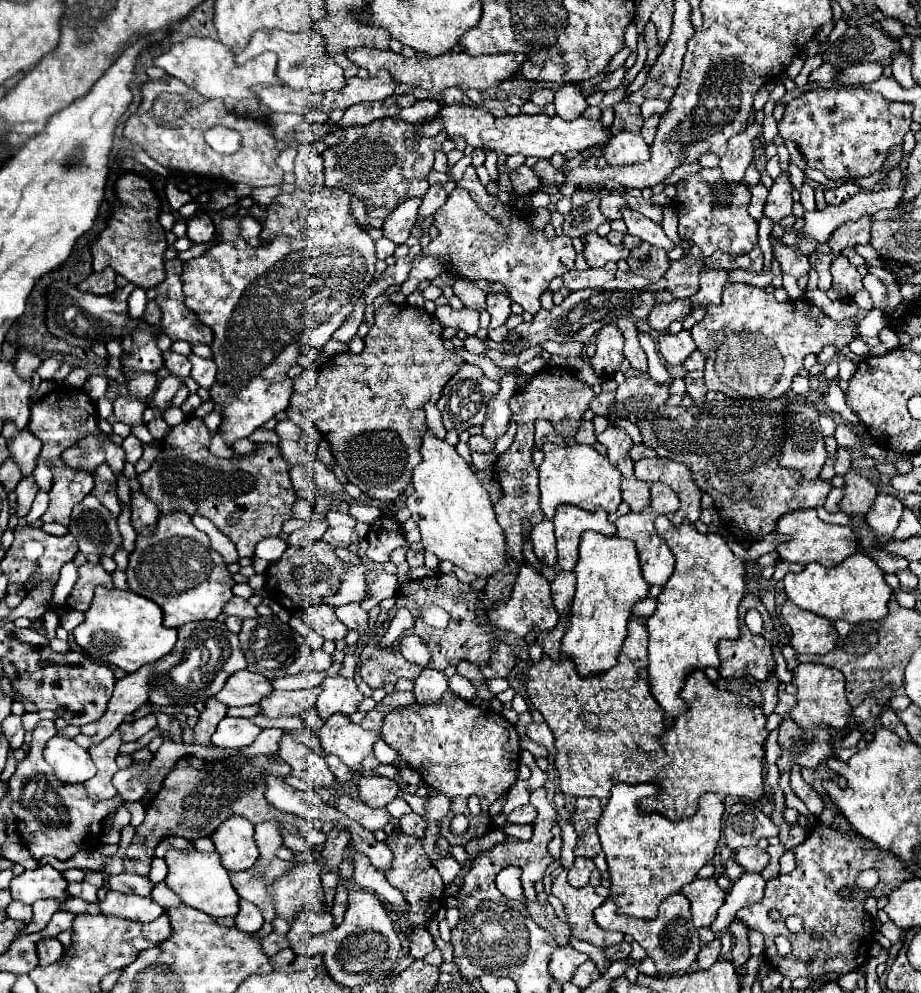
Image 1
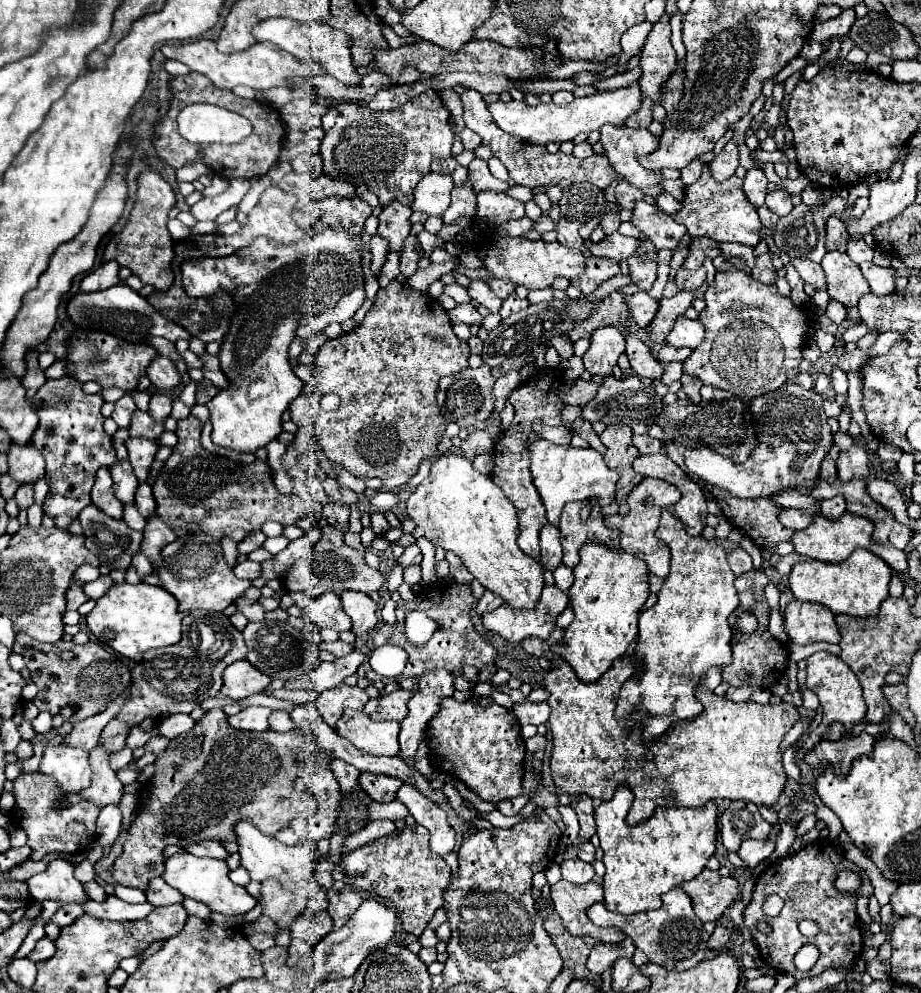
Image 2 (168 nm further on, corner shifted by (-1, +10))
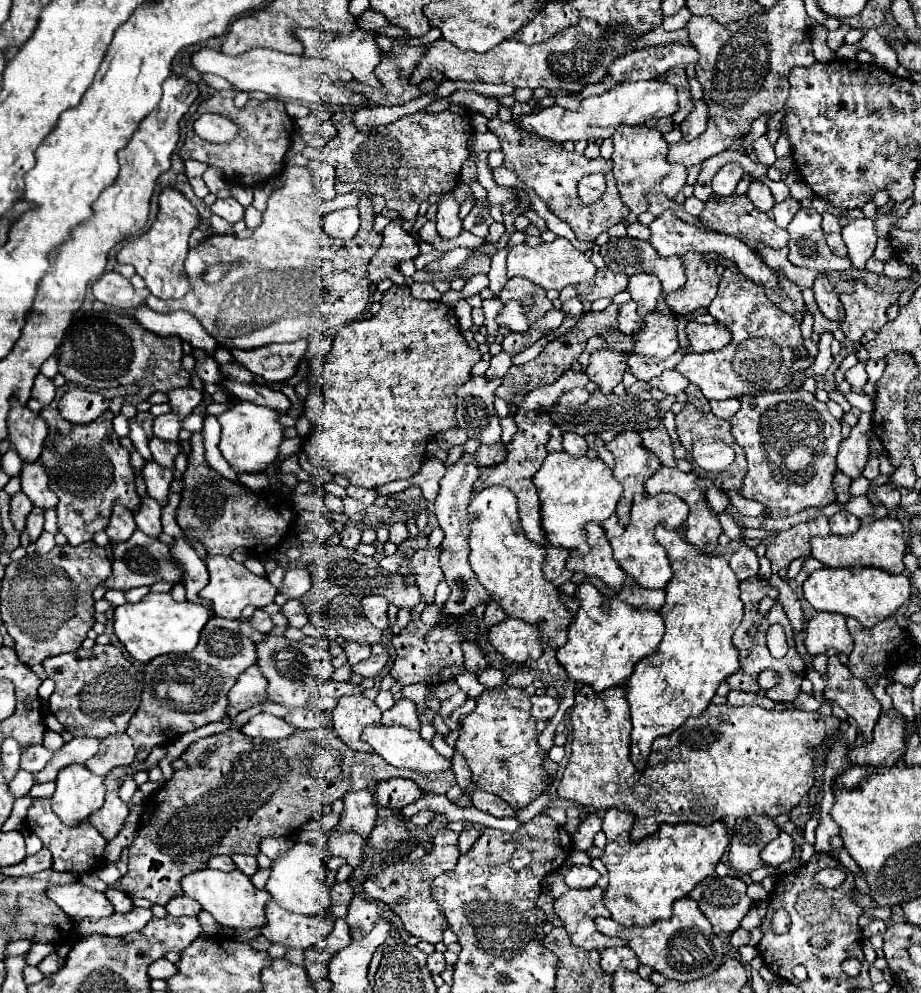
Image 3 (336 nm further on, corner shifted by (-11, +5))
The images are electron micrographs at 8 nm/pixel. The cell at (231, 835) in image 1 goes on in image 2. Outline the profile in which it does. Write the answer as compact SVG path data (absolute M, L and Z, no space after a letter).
M241 820L235 824L235 836L237 836L237 846L239 846L239 856L241 856L241 866L249 870L251 880L263 882L267 878L279 878L285 886L289 886L291 892L299 892L303 898L307 898L307 906L301 914L315 914L315 878L317 852L315 844L307 846L287 846L281 844L279 840L265 836L251 820Z

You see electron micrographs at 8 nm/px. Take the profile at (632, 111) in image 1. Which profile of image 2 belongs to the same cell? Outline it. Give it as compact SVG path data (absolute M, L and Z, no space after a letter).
M643 98L641 108L627 118L625 125L631 128L647 128L651 122L651 106L653 106L653 100Z

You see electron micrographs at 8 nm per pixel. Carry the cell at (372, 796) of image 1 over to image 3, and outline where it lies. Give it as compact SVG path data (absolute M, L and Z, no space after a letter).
M387 779L377 783L375 797L383 807L403 809L421 797L421 789L411 779Z

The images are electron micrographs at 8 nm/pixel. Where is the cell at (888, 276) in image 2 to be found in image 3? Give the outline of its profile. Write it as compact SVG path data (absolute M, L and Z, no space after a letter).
M799 209L787 227L789 239L789 261L793 265L817 269L817 271L849 271L845 257L833 255L829 249L821 249L825 233L821 231L821 215L815 209Z

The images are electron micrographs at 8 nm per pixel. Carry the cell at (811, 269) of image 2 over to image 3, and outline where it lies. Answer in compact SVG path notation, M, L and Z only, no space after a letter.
M821 277L821 279L815 283L813 291L815 291L815 299L817 299L817 303L819 303L821 313L823 313L827 319L831 319L831 321L843 323L845 311L843 311L843 307L841 307L841 301L839 301L837 293L833 291L833 287L829 287L829 281L827 281L825 277Z

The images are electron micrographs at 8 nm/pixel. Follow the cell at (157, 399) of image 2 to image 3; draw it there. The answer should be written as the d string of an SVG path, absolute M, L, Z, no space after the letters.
M173 413L159 415L153 421L153 433L161 441L177 441L179 431L181 431L181 423L179 423L177 415L173 415Z

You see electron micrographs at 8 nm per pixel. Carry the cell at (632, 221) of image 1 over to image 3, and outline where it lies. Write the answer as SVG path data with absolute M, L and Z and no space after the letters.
M665 211L663 215L659 215L651 225L649 225L649 231L651 231L651 239L649 243L655 247L655 251L661 255L661 257L671 257L671 255L685 255L689 251L697 251L697 253L717 253L729 261L733 261L737 265L737 269L753 279L755 283L767 287L767 289L779 289L779 279L773 271L769 271L769 267L763 263L763 259L757 255L757 251L753 251L751 247L747 247L743 241L735 239L735 237L729 237L725 233L717 233L717 231L707 231L707 229L701 229L701 227L695 227L691 223L685 223L683 219L679 219L673 211Z

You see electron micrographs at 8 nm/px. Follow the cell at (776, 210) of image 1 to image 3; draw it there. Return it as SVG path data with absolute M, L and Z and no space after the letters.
M787 199L787 201L781 201L781 203L775 203L773 207L773 219L775 223L781 227L781 229L787 229L787 225L791 223L791 219L795 217L795 213L801 209L799 201L795 199Z

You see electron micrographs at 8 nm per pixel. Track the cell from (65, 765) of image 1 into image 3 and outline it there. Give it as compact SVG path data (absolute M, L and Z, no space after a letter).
M69 765L59 771L57 791L51 797L53 811L67 827L77 827L91 813L103 807L103 777L93 775L83 765Z

